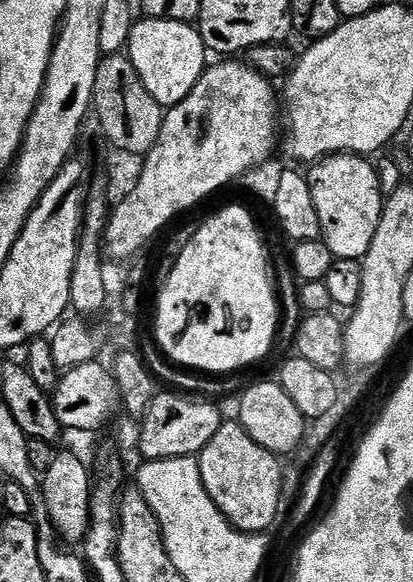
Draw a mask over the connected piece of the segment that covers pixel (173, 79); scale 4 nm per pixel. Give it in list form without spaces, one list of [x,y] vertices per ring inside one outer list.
[[[153,17],[137,20],[133,24],[126,56],[134,63],[146,91],[154,95],[161,107],[171,107],[186,100],[210,61],[205,43],[200,38],[200,30],[195,24]]]

